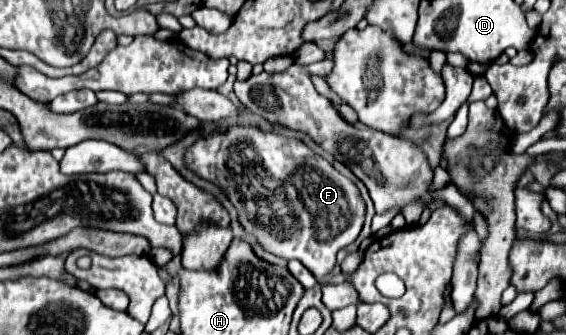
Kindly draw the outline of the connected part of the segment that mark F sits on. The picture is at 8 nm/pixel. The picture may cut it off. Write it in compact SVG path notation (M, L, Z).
M234 125L226 133L214 131L212 135L194 141L194 145L184 153L184 165L200 179L214 183L228 195L230 203L238 211L240 225L252 237L256 237L264 251L286 261L298 259L308 271L312 271L316 279L330 275L336 253L342 247L354 243L362 231L366 205L358 187L340 171L336 171L330 161L314 153L304 141L296 137L268 133L256 125Z

